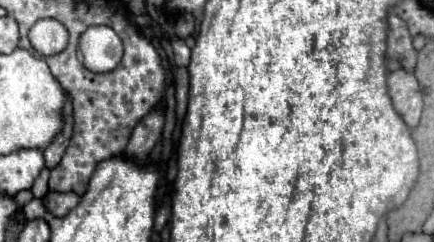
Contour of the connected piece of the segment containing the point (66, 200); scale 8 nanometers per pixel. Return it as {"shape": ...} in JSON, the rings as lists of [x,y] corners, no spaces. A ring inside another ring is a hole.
{"shape":[[[48,193],[44,197],[44,205],[54,217],[64,217],[78,203],[80,203],[80,197],[76,193]]]}

